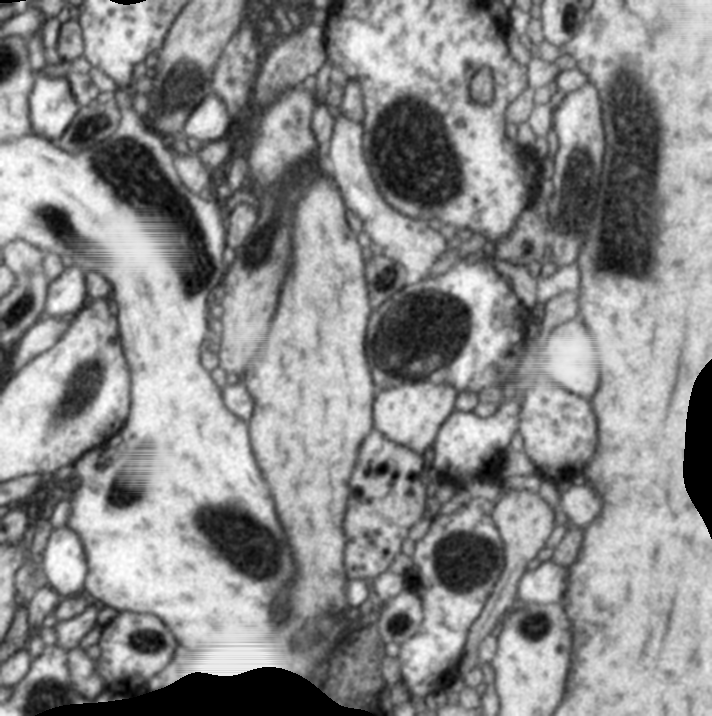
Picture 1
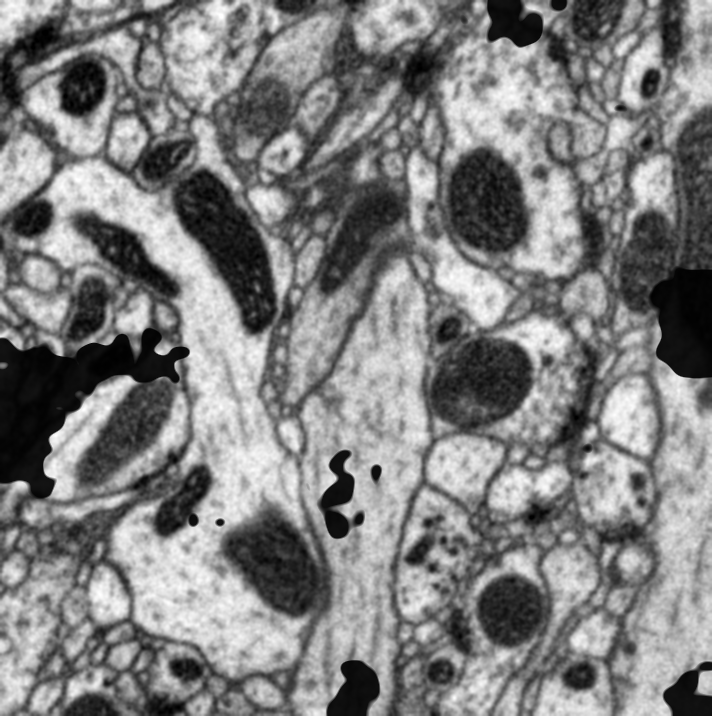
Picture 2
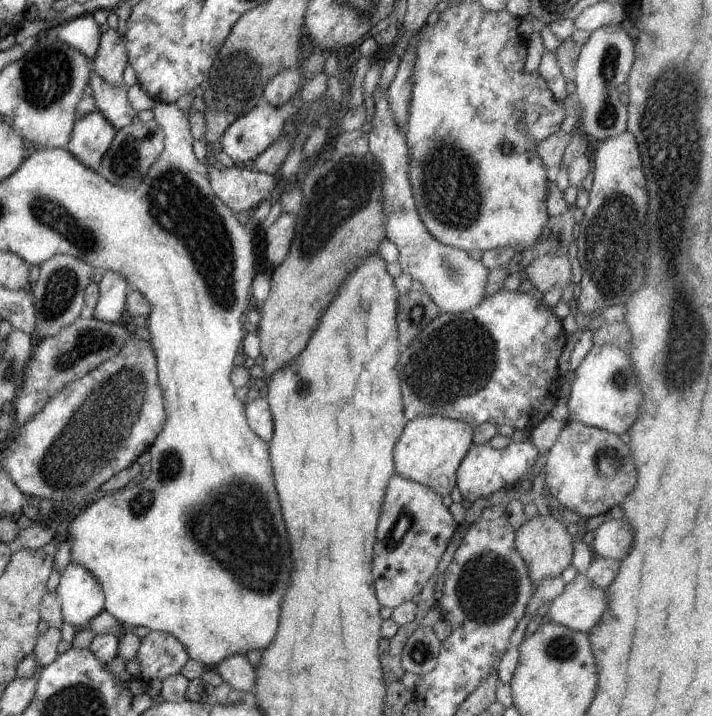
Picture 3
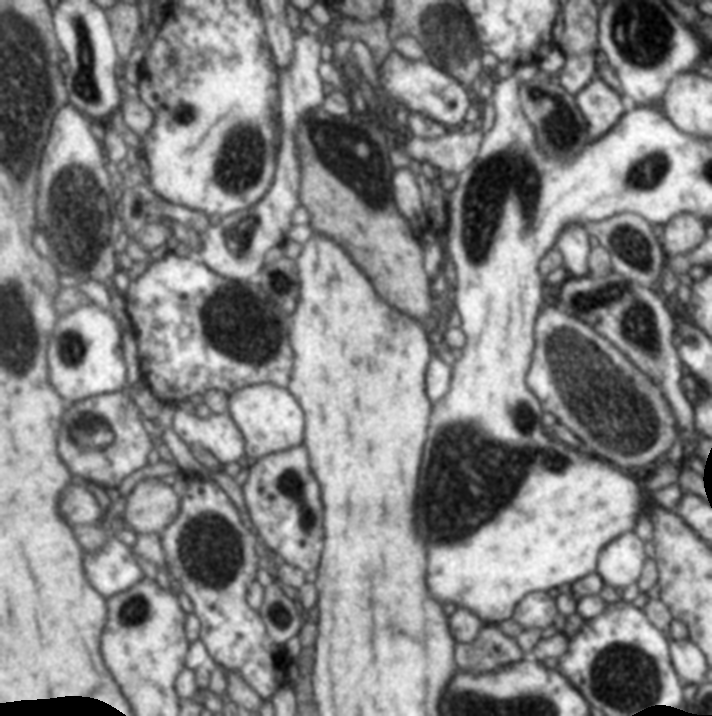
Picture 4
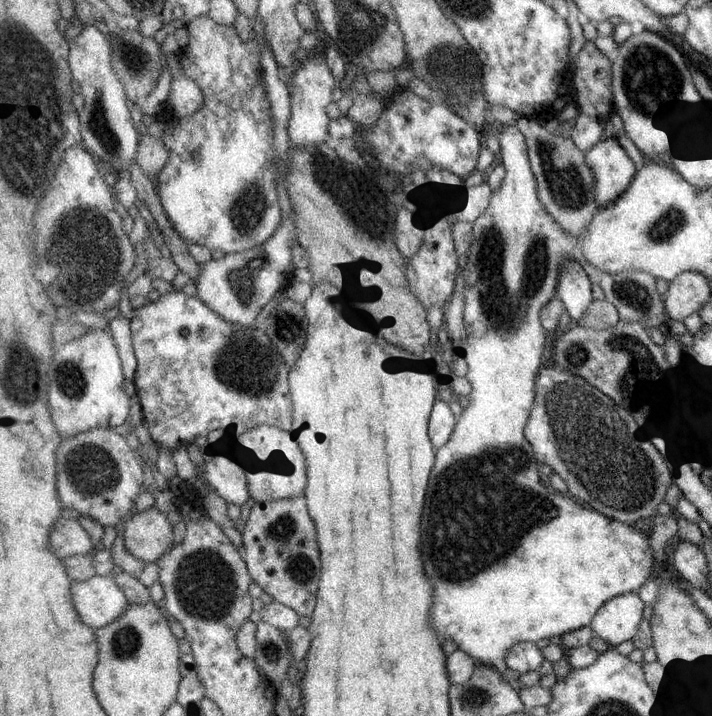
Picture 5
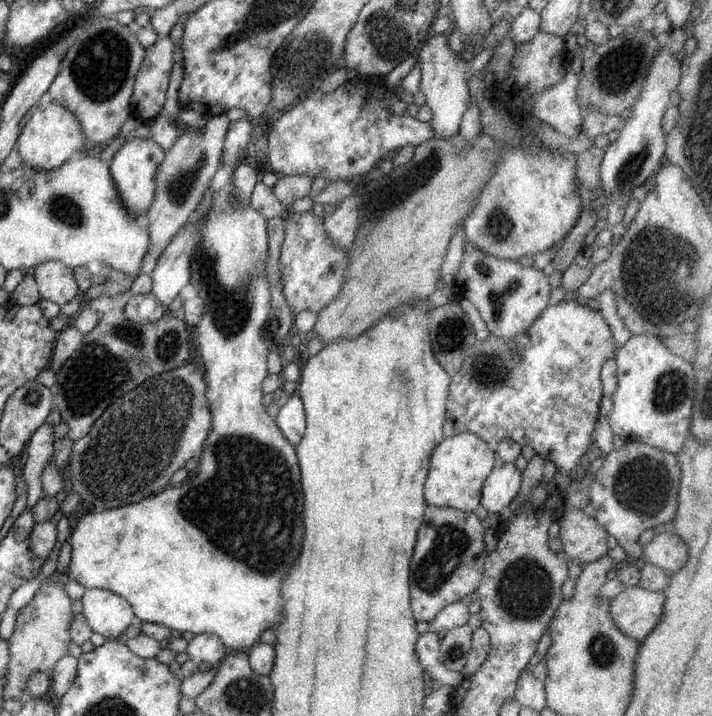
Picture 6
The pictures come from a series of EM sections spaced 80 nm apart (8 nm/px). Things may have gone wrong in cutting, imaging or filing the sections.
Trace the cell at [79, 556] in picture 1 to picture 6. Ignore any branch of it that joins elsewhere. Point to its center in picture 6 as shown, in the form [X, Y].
[108, 615]

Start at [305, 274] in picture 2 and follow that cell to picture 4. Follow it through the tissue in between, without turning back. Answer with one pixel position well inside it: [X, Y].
[406, 193]

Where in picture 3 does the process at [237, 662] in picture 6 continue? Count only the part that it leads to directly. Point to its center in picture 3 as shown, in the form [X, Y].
[210, 688]

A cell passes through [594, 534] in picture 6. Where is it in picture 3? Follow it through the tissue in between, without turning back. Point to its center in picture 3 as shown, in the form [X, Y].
[544, 543]

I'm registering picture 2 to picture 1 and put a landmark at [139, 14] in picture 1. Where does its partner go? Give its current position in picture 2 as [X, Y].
[219, 46]

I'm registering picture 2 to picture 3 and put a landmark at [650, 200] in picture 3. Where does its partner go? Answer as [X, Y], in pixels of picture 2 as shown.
[686, 225]

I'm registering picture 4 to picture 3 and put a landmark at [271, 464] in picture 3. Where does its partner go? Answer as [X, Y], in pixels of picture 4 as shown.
[426, 426]

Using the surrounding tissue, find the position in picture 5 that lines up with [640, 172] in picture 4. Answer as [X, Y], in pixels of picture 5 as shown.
[650, 227]

